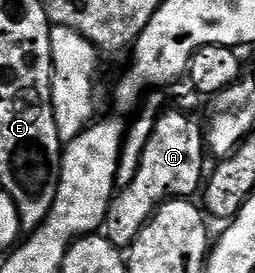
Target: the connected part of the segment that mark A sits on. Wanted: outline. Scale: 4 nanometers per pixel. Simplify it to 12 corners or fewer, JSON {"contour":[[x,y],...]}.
{"contour":[[181,111],[157,118],[139,173],[109,201],[103,234],[133,246],[167,199],[207,175],[203,127]]}

